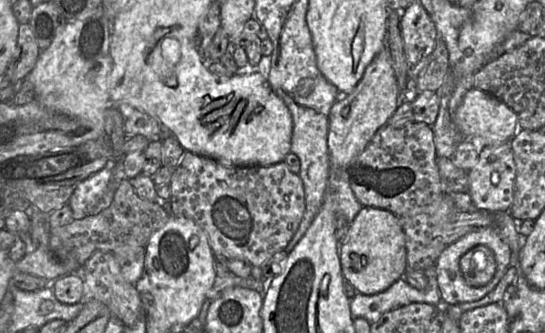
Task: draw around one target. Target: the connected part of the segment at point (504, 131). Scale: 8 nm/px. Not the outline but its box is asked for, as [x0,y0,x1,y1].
[453,88,518,145]

